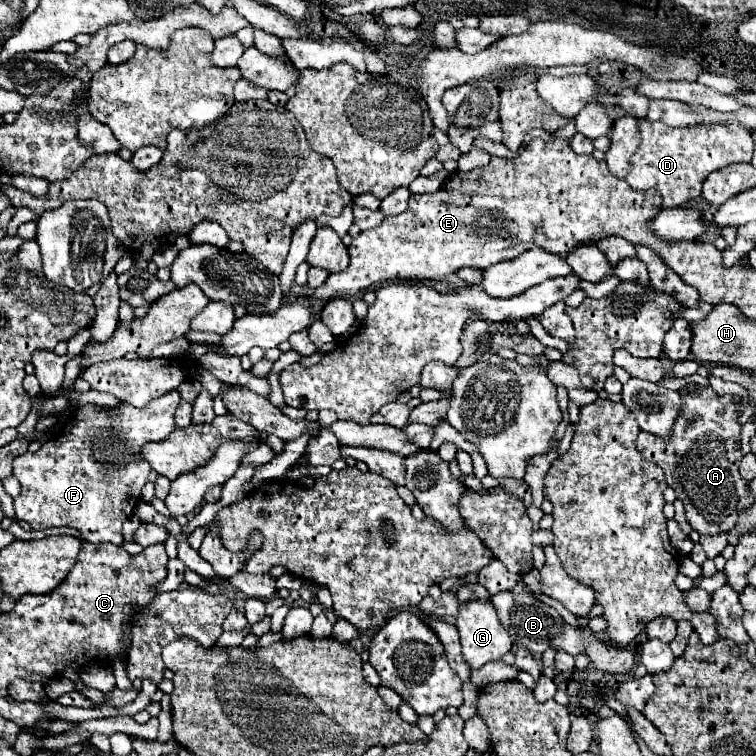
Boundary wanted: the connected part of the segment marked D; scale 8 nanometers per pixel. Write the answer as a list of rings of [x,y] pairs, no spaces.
[[[638,119],[640,145],[630,157],[630,169],[626,181],[632,189],[658,189],[662,193],[664,207],[680,207],[700,197],[702,183],[712,171],[728,167],[730,163],[750,163],[752,159],[752,133],[738,123],[734,129],[726,123],[698,123],[690,127],[668,127],[656,121],[656,127],[648,119]]]

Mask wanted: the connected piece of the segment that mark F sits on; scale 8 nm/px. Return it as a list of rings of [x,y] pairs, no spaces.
[[[172,389],[166,395],[152,399],[142,409],[122,403],[122,407],[114,409],[118,415],[98,415],[96,405],[78,407],[74,411],[76,415],[72,415],[70,423],[66,423],[62,429],[62,435],[44,441],[36,453],[24,453],[14,459],[14,477],[22,483],[22,493],[18,499],[14,499],[16,517],[26,521],[34,531],[68,525],[82,531],[84,541],[122,545],[122,523],[134,513],[140,501],[140,491],[150,473],[150,465],[142,459],[142,455],[138,455],[138,451],[142,451],[144,443],[162,441],[176,429],[174,413],[180,403],[178,397],[178,389]]]

